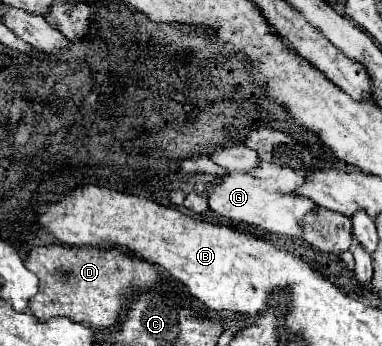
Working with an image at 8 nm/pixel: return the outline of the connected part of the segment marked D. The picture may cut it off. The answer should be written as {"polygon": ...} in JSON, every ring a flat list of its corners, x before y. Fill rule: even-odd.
{"polygon":[[42,246,32,248,24,264,40,278,40,290,30,300,30,312,38,320,68,316,74,322,94,328,118,324,126,306,126,294,146,290,146,286,156,286,158,282,158,270,152,264,126,256,116,248]]}

